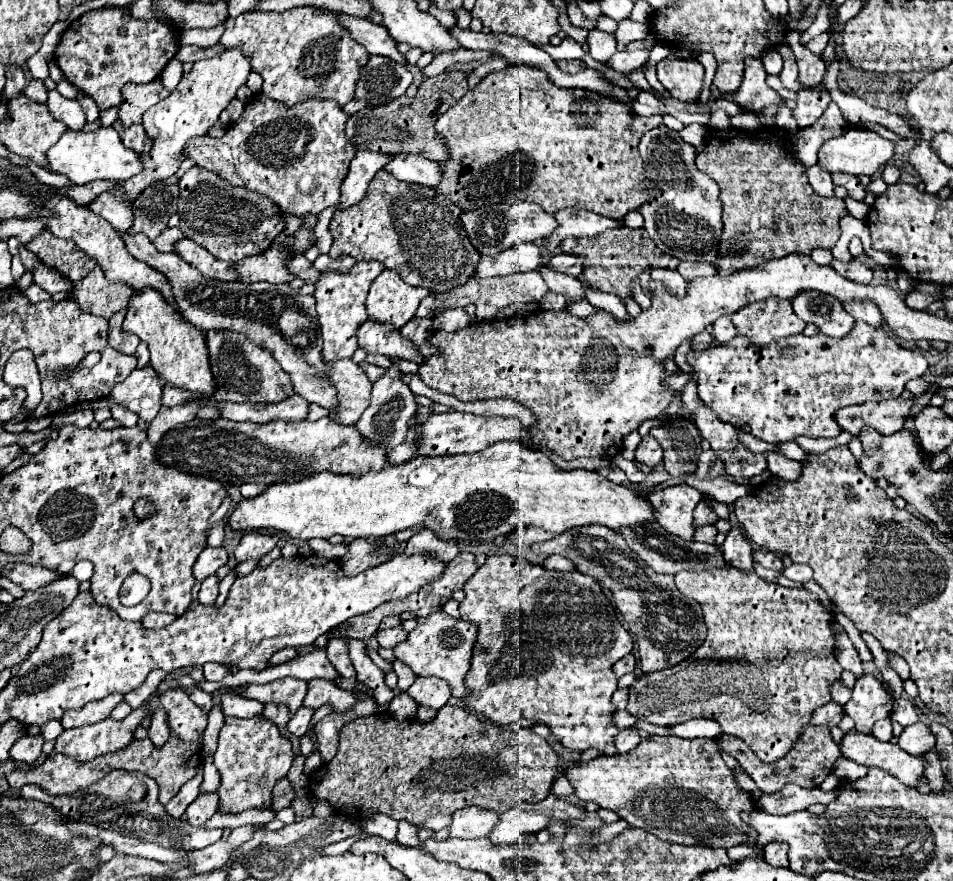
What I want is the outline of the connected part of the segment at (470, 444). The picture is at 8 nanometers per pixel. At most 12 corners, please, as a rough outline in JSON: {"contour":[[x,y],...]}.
{"contour":[[432,414],[418,456],[480,452],[526,430],[518,418]]}

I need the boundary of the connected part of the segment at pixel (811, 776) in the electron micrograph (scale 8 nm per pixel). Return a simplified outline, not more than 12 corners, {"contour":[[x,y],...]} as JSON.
{"contour":[[806,726],[788,756],[760,762],[742,740],[722,748],[766,794],[816,788],[840,750],[824,726]]}

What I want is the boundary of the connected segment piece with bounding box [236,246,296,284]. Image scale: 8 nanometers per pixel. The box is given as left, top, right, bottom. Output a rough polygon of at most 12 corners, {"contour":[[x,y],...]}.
{"contour":[[280,248],[236,264],[244,282],[292,282]]}

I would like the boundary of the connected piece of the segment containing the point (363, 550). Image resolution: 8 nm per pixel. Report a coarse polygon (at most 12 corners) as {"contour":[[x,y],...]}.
{"contour":[[352,540],[342,558],[346,576],[388,562],[392,554],[366,540]]}

